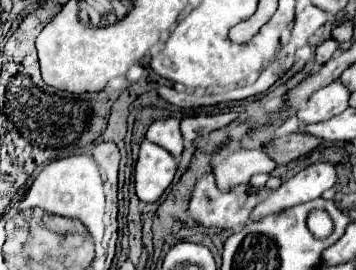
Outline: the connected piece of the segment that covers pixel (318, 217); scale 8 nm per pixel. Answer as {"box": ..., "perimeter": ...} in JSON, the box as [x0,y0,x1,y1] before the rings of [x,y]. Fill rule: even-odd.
{"box":[307,210,329,238],"perimeter":[[[313,210],[307,216],[307,228],[317,234],[317,238],[325,238],[329,234],[329,222],[327,222],[327,213],[323,210]]]}

